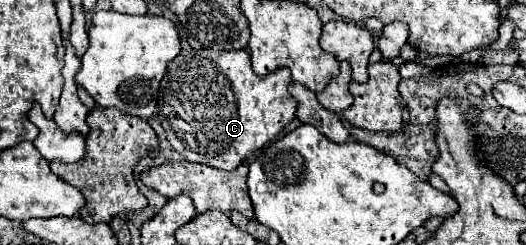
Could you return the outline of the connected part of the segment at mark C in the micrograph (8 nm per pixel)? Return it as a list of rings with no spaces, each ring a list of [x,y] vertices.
[[[245,49],[181,51],[165,71],[159,87],[157,119],[169,143],[177,143],[179,155],[223,171],[233,171],[253,151],[273,141],[293,121],[297,101],[287,91],[291,71],[279,67],[261,77],[251,69]]]

